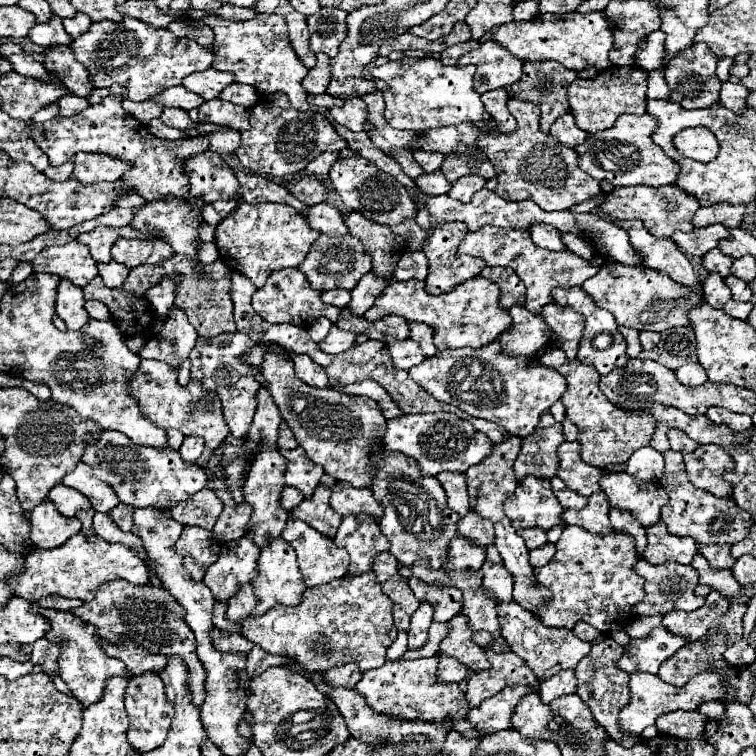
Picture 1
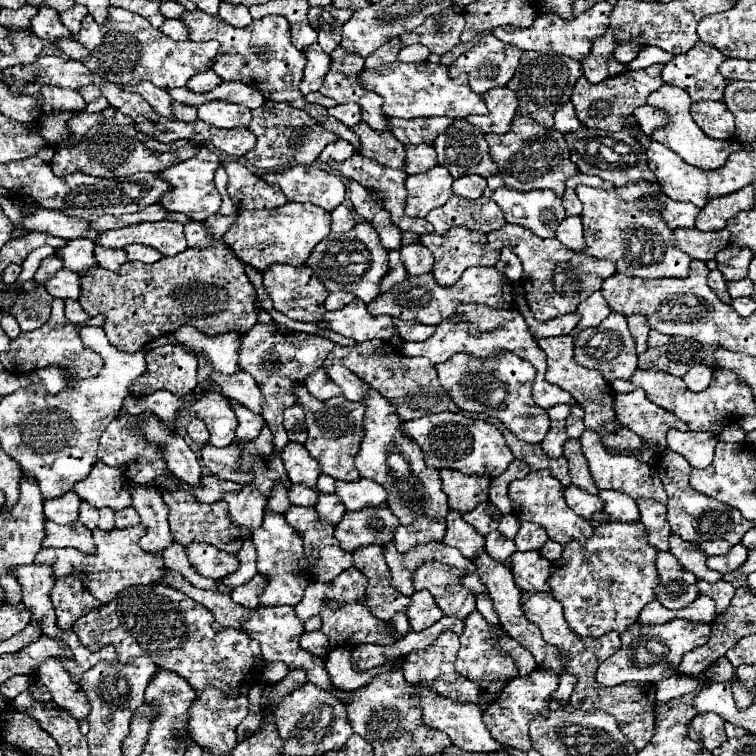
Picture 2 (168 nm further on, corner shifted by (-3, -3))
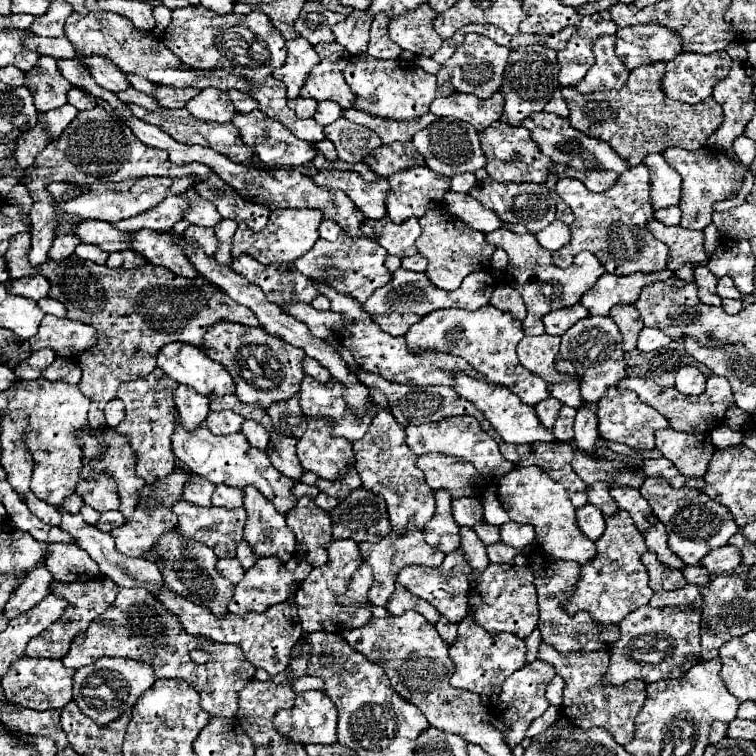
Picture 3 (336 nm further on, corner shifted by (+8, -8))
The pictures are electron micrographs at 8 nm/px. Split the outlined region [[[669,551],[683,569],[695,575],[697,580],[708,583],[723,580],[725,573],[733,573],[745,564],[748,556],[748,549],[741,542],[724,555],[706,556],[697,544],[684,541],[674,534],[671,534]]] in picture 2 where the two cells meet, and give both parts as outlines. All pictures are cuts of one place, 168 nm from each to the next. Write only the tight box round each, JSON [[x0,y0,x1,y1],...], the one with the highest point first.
[[669,534,723,583],[706,542,748,575]]

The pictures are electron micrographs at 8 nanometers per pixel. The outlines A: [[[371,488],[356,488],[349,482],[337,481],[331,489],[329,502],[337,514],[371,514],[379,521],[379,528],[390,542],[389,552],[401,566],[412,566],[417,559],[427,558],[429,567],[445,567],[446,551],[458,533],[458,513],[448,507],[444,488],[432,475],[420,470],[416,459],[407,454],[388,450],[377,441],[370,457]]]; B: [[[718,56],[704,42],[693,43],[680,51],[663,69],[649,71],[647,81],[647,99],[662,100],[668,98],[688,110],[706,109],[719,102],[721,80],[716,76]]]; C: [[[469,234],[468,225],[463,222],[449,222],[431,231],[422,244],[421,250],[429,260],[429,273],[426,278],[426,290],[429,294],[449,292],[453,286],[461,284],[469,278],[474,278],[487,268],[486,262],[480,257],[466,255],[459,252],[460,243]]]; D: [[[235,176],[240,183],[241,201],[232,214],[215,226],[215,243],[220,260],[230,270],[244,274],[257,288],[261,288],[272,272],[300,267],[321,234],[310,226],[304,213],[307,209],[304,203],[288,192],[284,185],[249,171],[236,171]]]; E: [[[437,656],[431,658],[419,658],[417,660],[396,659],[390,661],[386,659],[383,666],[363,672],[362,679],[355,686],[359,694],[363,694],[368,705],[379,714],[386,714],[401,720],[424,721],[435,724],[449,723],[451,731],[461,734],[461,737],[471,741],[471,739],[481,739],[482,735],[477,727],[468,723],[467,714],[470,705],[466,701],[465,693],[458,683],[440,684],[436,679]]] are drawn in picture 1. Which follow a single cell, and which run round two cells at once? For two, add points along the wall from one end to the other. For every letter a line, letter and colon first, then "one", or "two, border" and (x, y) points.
A: two, border (371, 488), (373, 498), (383, 508), (383, 513), (379, 520)
B: two, border (663, 69), (663, 78), (670, 90), (668, 98)
C: one
D: two, border (241, 201), (248, 201), (250, 203), (287, 203), (303, 212)
E: one

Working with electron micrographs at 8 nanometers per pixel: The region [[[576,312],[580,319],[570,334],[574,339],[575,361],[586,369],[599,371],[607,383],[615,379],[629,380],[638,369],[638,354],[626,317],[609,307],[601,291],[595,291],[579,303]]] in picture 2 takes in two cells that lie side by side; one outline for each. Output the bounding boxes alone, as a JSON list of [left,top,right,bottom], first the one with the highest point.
[[571,291,612,339],[574,310,638,384]]

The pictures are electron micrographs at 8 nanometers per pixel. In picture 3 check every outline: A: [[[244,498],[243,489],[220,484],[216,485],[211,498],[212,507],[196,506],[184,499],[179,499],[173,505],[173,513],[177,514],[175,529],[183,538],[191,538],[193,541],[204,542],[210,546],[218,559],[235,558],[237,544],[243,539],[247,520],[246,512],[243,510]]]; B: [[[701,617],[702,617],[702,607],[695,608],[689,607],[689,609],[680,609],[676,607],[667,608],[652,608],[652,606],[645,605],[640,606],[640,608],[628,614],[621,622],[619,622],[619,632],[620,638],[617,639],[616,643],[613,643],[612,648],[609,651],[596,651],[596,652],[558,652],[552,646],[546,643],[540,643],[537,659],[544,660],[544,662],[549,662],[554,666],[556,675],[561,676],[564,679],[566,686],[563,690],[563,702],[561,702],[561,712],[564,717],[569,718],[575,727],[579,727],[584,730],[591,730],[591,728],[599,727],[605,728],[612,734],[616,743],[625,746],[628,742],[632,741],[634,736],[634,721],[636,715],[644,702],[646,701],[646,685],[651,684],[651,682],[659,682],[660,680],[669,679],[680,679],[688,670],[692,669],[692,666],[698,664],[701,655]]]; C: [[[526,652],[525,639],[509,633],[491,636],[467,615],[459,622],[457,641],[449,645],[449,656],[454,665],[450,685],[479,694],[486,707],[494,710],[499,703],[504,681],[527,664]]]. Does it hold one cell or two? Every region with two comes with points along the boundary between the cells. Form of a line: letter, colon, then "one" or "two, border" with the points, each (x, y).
A: two, border (212, 507), (220, 506), (228, 509), (242, 507)
B: two, border (609, 651), (604, 675), (606, 683), (617, 685), (637, 678), (646, 684)
C: one

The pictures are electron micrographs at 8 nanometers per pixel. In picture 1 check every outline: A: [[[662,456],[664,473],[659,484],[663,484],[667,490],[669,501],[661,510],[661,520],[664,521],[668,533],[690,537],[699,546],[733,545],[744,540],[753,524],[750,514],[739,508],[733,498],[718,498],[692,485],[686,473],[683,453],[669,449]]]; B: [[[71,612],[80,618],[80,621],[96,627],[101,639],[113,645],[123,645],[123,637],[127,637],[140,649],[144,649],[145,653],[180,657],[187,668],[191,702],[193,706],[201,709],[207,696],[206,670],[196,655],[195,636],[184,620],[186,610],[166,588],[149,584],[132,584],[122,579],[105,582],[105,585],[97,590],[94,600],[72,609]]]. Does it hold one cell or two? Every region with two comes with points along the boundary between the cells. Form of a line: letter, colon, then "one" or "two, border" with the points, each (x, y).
A: one
B: one

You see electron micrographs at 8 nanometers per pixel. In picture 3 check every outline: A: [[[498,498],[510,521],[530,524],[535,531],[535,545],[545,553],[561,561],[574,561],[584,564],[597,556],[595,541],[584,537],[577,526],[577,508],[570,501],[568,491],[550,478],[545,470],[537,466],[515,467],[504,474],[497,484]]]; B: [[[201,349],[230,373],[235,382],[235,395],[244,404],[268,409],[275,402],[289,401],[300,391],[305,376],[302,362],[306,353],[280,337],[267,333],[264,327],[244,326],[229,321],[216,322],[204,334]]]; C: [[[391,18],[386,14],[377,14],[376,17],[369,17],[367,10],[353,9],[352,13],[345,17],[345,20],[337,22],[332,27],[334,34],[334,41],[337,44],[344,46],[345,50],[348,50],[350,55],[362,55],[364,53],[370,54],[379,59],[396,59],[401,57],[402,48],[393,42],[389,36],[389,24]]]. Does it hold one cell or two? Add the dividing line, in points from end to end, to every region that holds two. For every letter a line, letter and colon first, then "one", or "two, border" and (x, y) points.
A: one
B: one
C: two, border (374, 17), (369, 27), (367, 52)

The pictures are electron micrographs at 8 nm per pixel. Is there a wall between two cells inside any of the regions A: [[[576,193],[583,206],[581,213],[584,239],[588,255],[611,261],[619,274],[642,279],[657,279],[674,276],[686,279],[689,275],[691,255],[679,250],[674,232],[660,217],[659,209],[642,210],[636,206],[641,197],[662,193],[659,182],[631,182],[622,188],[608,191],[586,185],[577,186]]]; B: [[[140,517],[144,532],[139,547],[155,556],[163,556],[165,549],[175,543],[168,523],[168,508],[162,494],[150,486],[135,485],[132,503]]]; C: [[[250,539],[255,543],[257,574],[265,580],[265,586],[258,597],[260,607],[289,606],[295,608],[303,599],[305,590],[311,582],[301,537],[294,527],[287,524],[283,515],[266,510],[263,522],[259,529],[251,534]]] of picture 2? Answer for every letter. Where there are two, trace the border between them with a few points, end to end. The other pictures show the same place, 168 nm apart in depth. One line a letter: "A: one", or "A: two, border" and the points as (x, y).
A: one
B: one
C: one

